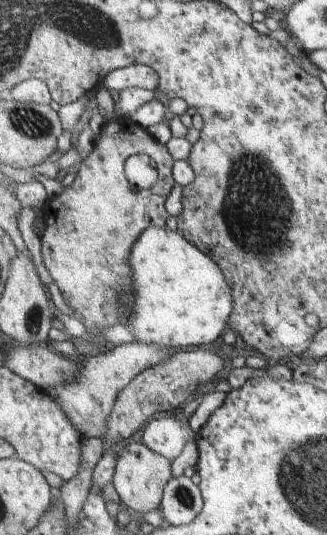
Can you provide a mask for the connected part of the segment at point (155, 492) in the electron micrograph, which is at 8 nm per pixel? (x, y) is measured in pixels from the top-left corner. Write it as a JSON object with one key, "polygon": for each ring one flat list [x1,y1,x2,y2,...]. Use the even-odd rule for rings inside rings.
{"polygon":[[128,441,120,447,117,468,113,477,123,503,131,513,141,514,161,506,166,486,172,477,172,460,151,450,143,441]]}

